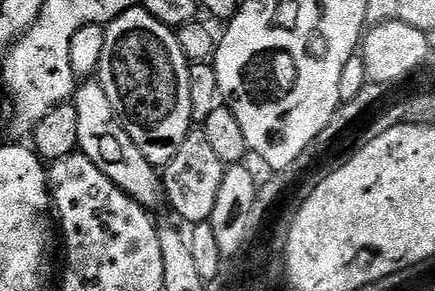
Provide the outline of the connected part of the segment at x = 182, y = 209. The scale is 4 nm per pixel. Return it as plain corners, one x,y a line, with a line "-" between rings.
191,130
184,145
176,149
176,157
172,157
172,161
168,161
168,165
161,172
165,202
170,202
171,209
186,225
209,223
227,170
227,164
222,163
220,157
216,157
212,145
208,145
208,139
202,135
201,130

